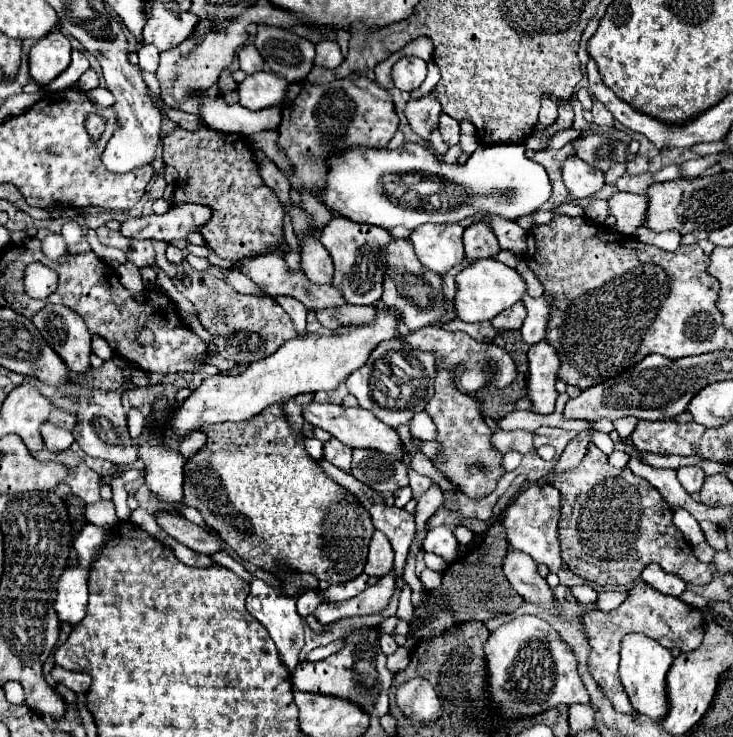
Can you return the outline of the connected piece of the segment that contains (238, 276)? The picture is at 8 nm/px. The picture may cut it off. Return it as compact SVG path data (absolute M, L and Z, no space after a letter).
M229 268L229 270L227 270L227 284L233 286L235 290L243 292L243 294L257 294L257 296L263 296L263 292L257 290L255 284L253 284L247 276L243 276L241 272L237 272L235 268Z

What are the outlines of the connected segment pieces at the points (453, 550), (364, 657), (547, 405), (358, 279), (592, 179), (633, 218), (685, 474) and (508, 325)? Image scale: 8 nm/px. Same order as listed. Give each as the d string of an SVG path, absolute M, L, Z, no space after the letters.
M439 526L439 528L431 528L427 532L427 538L423 542L423 550L437 554L447 564L451 564L457 558L457 554L459 554L459 542L453 536L453 530L451 528Z
M361 628L357 632L347 634L345 646L337 654L319 662L301 662L293 674L293 686L299 688L301 692L343 698L363 708L363 712L367 712L371 718L385 716L389 710L387 692L391 688L393 674L387 670L385 662L377 662L379 638L381 636L377 634L375 628Z
M545 340L531 346L529 352L529 380L527 380L527 398L531 400L531 412L535 414L551 414L555 408L557 392L557 370L559 358L555 348L551 348Z
M335 214L329 226L321 232L319 240L323 240L323 246L329 250L335 264L333 288L339 288L347 304L369 306L377 302L383 294L383 270L381 270L381 260L385 260L383 248L391 242L391 234L383 228L355 224Z
M573 156L563 164L563 182L573 198L587 198L601 190L603 174L597 168L591 168L587 162Z
M615 192L609 198L609 214L617 222L617 230L625 236L635 234L647 214L647 198L641 194Z
M681 466L681 468L677 468L677 478L679 478L681 486L689 494L693 494L693 492L701 490L703 480L705 480L705 472L699 466Z
M519 302L519 304L513 304L511 308L507 308L507 312L501 312L499 316L495 316L495 320L491 320L491 324L497 330L517 330L517 328L521 328L523 320L525 320L525 306Z

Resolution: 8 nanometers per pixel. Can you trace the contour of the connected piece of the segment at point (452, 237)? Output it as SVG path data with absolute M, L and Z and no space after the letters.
M423 224L409 236L419 262L445 274L463 260L463 228L459 224Z

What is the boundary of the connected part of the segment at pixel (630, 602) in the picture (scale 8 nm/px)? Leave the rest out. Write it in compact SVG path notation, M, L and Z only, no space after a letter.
M645 582L635 584L629 592L627 598L611 612L599 612L599 610L587 610L581 616L581 624L583 624L583 632L589 640L591 652L589 652L589 674L593 676L593 680L597 682L601 694L613 704L615 712L621 714L629 714L635 720L639 718L637 710L631 706L627 692L617 676L617 662L619 662L619 646L625 634L629 632L639 632L645 634L653 640L657 640L659 644L663 644L665 648L679 648L681 652L691 652L697 650L701 646L703 640L703 632L705 632L705 620L701 610L685 604L681 598L675 596L665 596L657 590L653 590L651 586L647 586Z

